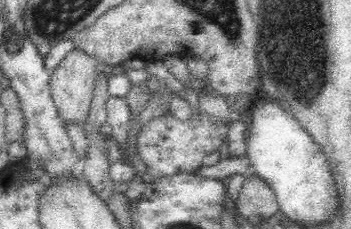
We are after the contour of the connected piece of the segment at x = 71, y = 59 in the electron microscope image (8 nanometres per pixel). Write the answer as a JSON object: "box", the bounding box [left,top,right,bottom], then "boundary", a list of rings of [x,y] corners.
{"box":[50,48,97,129],"boundary":[[[74,48],[50,73],[52,98],[65,129],[66,124],[70,121],[83,125],[87,119],[95,89],[95,77],[97,77],[95,65],[95,60],[92,57],[89,57],[83,50]]]}

